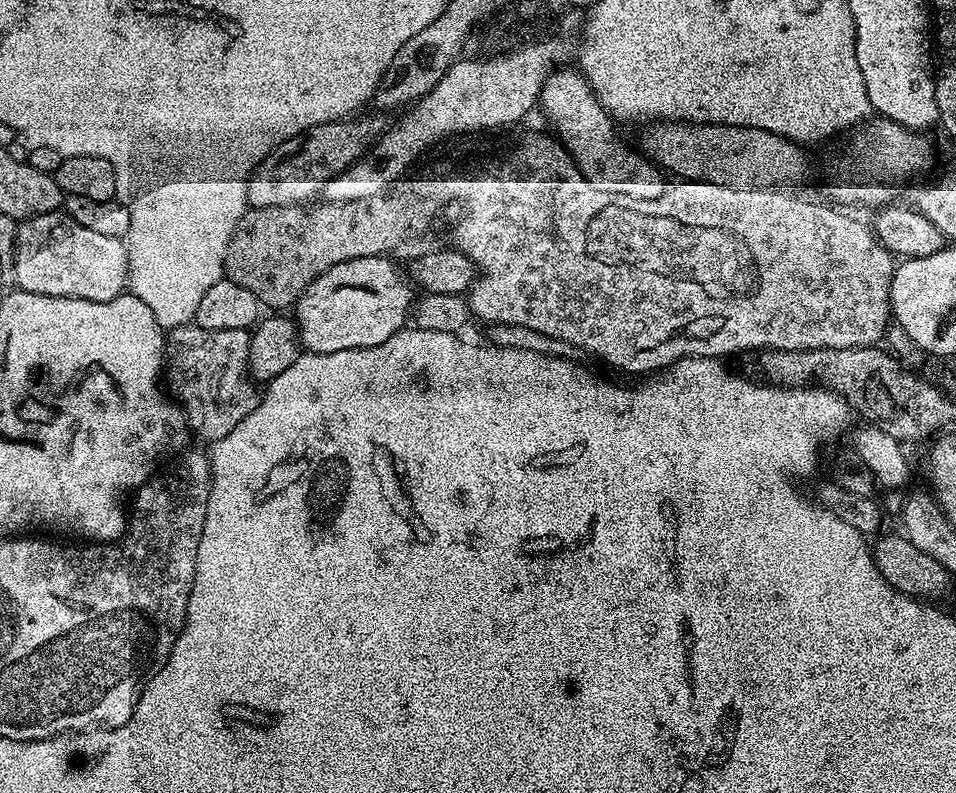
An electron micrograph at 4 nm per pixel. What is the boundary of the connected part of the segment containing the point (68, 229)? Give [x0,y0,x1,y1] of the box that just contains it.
[15,210,128,302]

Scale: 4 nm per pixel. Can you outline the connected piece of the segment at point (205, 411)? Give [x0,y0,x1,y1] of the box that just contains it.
[164,322,261,442]

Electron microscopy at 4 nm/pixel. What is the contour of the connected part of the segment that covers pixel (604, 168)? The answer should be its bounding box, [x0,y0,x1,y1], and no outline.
[538,68,666,201]

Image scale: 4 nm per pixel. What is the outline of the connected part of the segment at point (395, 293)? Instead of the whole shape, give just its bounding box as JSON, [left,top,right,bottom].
[298,255,414,352]

